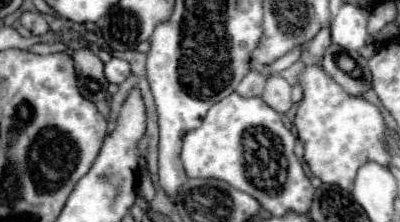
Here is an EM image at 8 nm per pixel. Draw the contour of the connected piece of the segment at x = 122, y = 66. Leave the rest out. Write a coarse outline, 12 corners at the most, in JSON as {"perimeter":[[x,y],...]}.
{"perimeter":[[122,58],[106,64],[108,82],[122,84],[132,74],[130,64]]}

